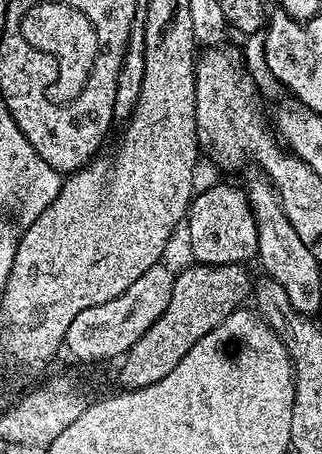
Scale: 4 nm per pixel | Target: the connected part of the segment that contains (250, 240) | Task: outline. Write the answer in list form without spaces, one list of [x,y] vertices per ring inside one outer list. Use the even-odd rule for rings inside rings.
[[[216,185],[214,187],[210,187],[205,192],[199,192],[194,194],[193,202],[189,206],[189,211],[187,214],[187,222],[191,231],[191,253],[193,254],[194,260],[198,264],[208,265],[211,267],[222,267],[223,265],[227,265],[228,263],[240,263],[242,265],[248,264],[248,259],[251,260],[256,256],[257,253],[257,222],[255,221],[255,217],[253,216],[253,208],[249,206],[249,197],[248,194],[244,190],[236,191],[233,187],[223,187],[223,185]]]

